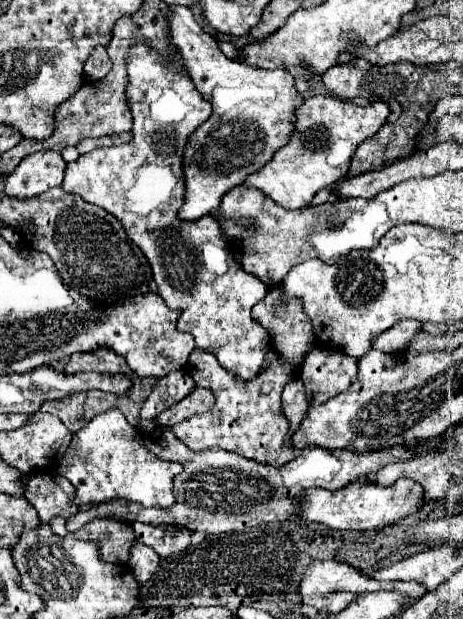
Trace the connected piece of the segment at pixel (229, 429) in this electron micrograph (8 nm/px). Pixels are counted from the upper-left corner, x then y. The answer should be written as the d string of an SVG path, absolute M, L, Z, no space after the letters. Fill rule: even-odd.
M193 351L187 367L193 379L205 381L205 387L215 395L215 405L207 413L193 415L191 419L185 419L171 427L181 443L195 451L221 447L261 465L273 467L281 467L291 461L293 447L289 447L289 443L285 441L289 433L289 421L285 419L285 415L281 415L279 405L283 387L291 379L295 379L293 367L287 367L287 363L279 363L279 359L275 359L257 379L239 381L229 371L219 367L217 359L213 359L213 355L207 355L205 351Z

